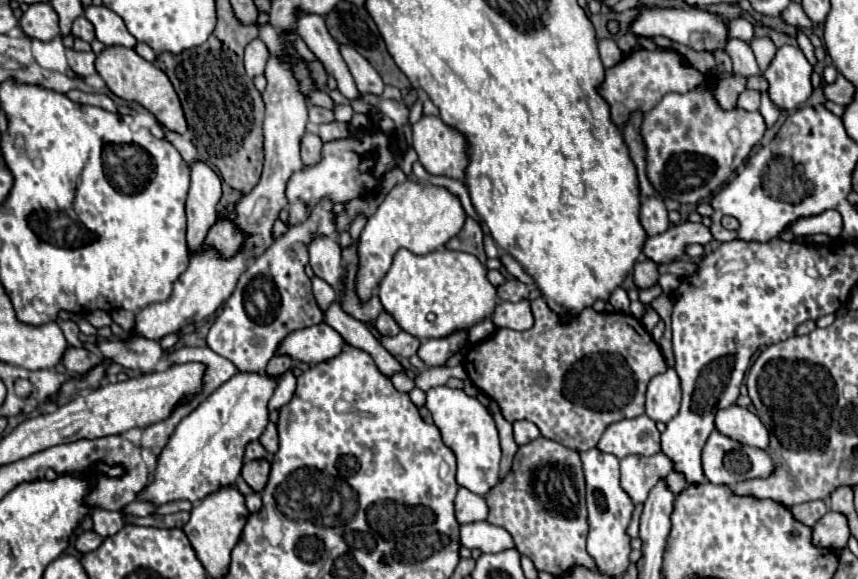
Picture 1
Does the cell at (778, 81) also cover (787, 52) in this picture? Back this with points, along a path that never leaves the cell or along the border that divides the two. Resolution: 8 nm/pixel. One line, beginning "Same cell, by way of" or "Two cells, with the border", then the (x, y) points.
Same cell, by way of (784, 68)

